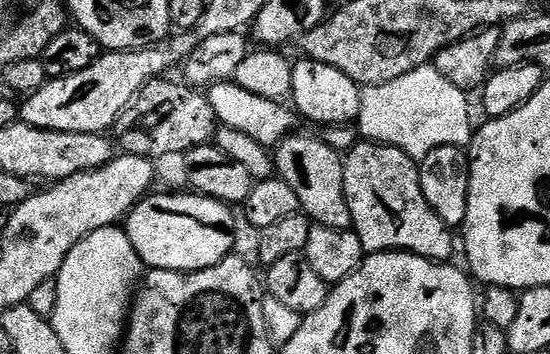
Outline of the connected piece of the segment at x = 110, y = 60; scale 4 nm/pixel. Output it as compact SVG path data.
M182 34L177 38L179 40L171 39L165 46L151 46L128 52L106 50L99 55L96 62L92 62L92 66L84 70L73 72L70 76L47 79L46 84L40 86L40 90L21 101L21 123L53 132L109 133L109 128L111 131L117 125L119 116L149 80L165 77L169 73L166 71L173 64L181 65L186 57L192 54L195 37Z

